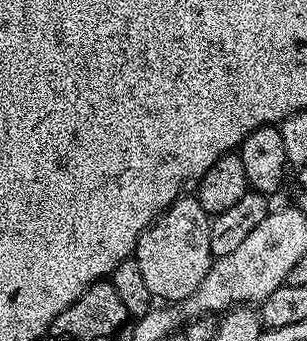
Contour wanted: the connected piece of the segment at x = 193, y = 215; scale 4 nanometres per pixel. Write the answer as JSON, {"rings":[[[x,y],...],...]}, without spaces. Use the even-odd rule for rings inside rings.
{"rings":[[[197,197],[177,198],[153,224],[138,235],[138,246],[132,255],[138,263],[148,292],[158,300],[177,304],[190,297],[210,270],[211,256],[208,236],[211,215],[200,208]]]}

